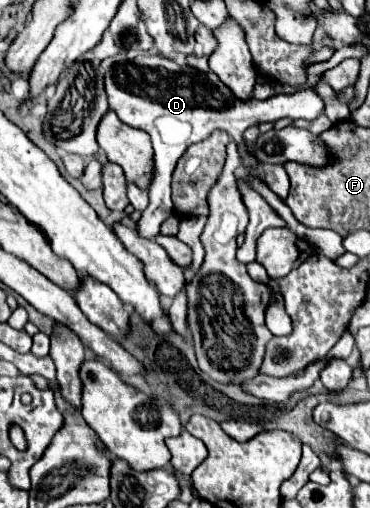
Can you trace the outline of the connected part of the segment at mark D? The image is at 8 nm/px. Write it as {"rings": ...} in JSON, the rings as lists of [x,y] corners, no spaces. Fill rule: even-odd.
{"rings":[[[117,53],[101,61],[101,71],[105,75],[105,91],[109,107],[115,109],[117,117],[131,125],[147,131],[151,135],[155,151],[155,175],[149,187],[149,207],[141,213],[137,221],[137,233],[143,239],[153,239],[159,235],[159,225],[173,213],[171,203],[171,175],[177,159],[187,151],[191,143],[207,139],[213,131],[221,129],[229,133],[239,145],[239,153],[245,166],[256,166],[258,161],[245,151],[245,131],[261,121],[275,123],[277,119],[307,119],[313,121],[325,111],[325,103],[317,93],[317,85],[303,87],[291,95],[279,93],[265,101],[259,99],[237,99],[231,89],[213,73],[197,71],[189,65],[179,65],[161,55],[139,53],[133,59],[127,53]]]}

